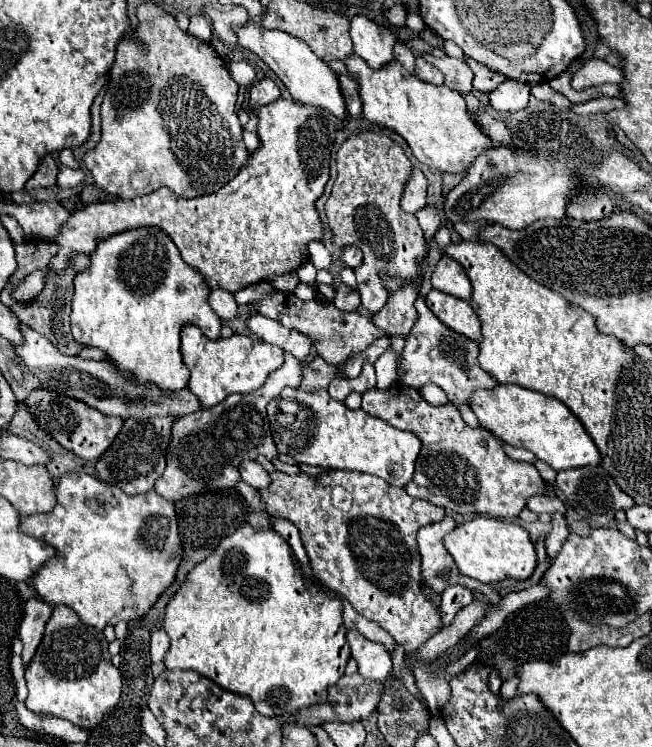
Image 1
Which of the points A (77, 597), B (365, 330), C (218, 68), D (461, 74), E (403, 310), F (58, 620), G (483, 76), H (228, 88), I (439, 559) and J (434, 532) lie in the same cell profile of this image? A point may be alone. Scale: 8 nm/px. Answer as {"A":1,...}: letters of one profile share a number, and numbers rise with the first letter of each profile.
{"A":1,"B":2,"C":3,"D":4,"E":5,"F":6,"G":7,"H":3,"I":8,"J":8}

